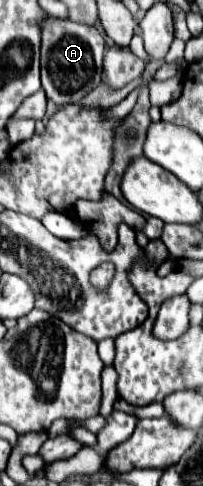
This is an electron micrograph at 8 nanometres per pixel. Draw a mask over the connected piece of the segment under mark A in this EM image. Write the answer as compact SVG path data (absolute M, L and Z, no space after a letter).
M46 16L42 20L42 56L40 56L42 88L46 92L46 98L52 100L56 106L66 106L76 104L82 96L94 90L100 84L104 50L106 50L104 38L98 34L94 26Z

